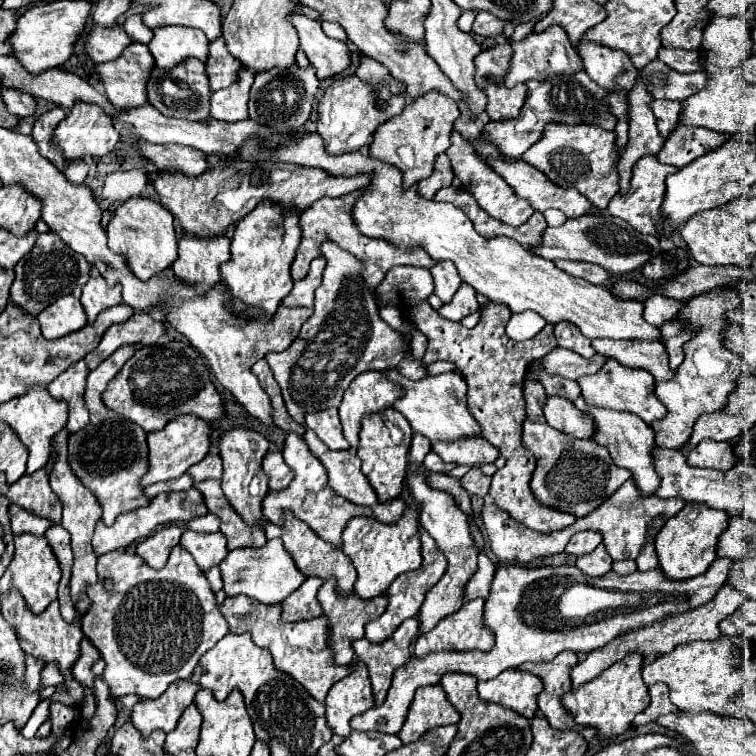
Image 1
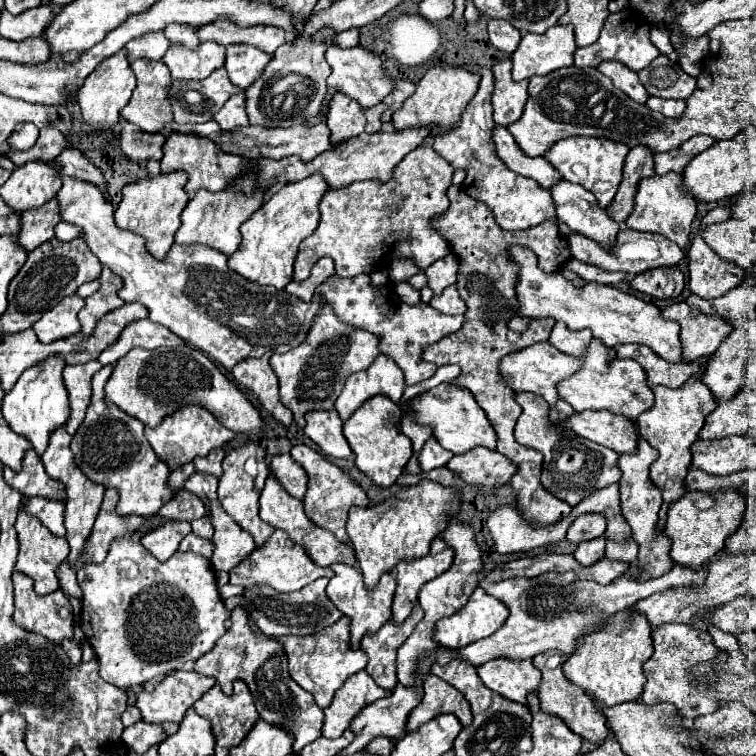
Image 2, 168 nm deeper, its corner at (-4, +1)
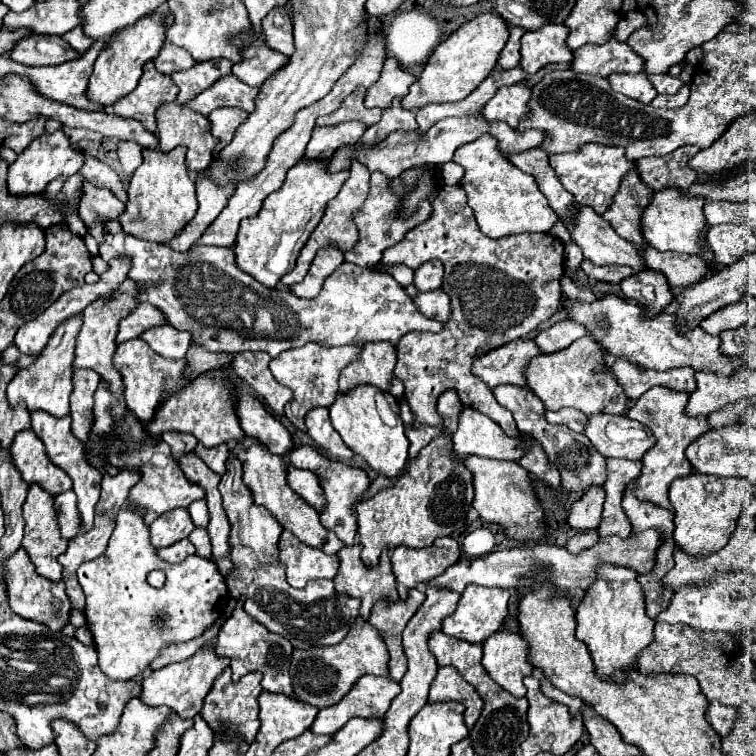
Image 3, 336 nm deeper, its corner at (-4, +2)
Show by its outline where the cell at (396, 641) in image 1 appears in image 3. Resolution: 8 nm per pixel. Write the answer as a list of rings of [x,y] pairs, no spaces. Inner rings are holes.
[[[413,588],[407,600],[397,600],[393,604],[389,604],[387,600],[381,600],[381,604],[373,606],[373,612],[369,616],[371,626],[377,628],[377,632],[387,644],[387,650],[391,656],[389,672],[391,672],[391,680],[395,682],[399,682],[407,672],[407,656],[403,654],[401,632],[411,620],[411,616],[417,612],[417,608],[423,604],[423,600],[425,600],[425,592]]]

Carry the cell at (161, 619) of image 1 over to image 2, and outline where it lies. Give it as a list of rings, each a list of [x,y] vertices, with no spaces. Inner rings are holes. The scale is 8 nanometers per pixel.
[[[113,541],[107,559],[103,563],[81,567],[77,571],[77,581],[83,589],[81,629],[97,653],[101,677],[119,689],[129,691],[135,685],[143,685],[177,671],[179,665],[185,665],[187,661],[197,661],[227,633],[225,621],[231,613],[225,609],[217,591],[215,569],[209,559],[201,555],[177,551],[169,561],[159,563],[141,543],[125,541],[119,545]]]

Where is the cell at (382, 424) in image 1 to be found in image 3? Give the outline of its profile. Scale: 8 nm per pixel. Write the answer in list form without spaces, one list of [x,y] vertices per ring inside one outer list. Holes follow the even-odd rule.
[[[361,384],[349,392],[337,392],[331,412],[331,424],[343,438],[343,442],[365,458],[365,462],[379,474],[389,478],[397,476],[407,464],[409,440],[405,436],[405,425],[399,417],[399,405],[389,392],[371,384]]]

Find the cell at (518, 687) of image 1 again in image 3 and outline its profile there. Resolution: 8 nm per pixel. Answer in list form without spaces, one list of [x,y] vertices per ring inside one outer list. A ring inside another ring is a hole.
[[[495,632],[483,642],[483,666],[491,678],[517,698],[525,696],[523,678],[533,672],[527,642],[519,632]]]

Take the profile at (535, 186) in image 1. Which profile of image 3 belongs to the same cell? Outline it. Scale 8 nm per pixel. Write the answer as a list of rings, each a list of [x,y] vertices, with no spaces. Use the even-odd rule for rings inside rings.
[[[577,206],[577,216],[567,226],[571,228],[573,240],[581,246],[583,256],[593,264],[625,264],[631,266],[633,272],[647,270],[637,246],[617,236],[617,232],[613,232],[613,228],[591,208]]]

